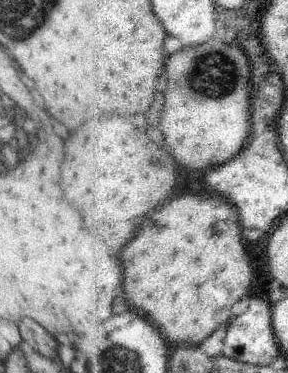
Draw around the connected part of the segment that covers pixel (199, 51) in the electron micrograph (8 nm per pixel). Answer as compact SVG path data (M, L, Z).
M219 38L212 39L210 43L206 43L206 45L202 45L202 47L183 47L179 52L176 52L168 58L167 73L164 83L163 89L167 101L162 109L159 110L162 115L159 126L165 134L166 147L177 157L182 168L189 168L192 170L198 169L198 171L206 171L206 173L209 173L216 168L228 165L228 163L234 161L247 146L246 141L248 141L248 137L252 135L252 95L254 95L252 91L256 91L254 85L252 85L252 65L250 65L250 59L248 59L248 55L244 53L244 49L224 43L224 41L220 41Z

